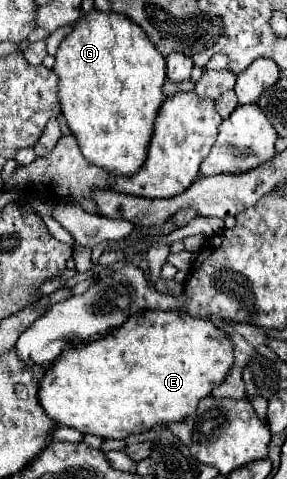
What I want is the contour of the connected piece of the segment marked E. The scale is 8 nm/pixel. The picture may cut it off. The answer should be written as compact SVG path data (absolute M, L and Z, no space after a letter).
M144 310L134 314L122 330L98 338L88 346L74 346L54 362L40 382L40 402L44 396L44 410L60 424L76 428L84 434L94 434L104 440L124 440L132 434L144 434L152 426L182 422L196 414L198 402L208 398L220 386L234 366L232 340L212 324L210 318L194 318L178 310Z

